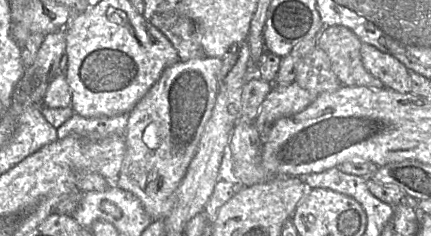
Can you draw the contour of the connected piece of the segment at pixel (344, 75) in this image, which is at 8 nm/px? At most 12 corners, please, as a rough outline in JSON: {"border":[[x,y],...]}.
{"border":[[324,27],[317,47],[341,85],[384,88],[363,66],[359,38]]}

